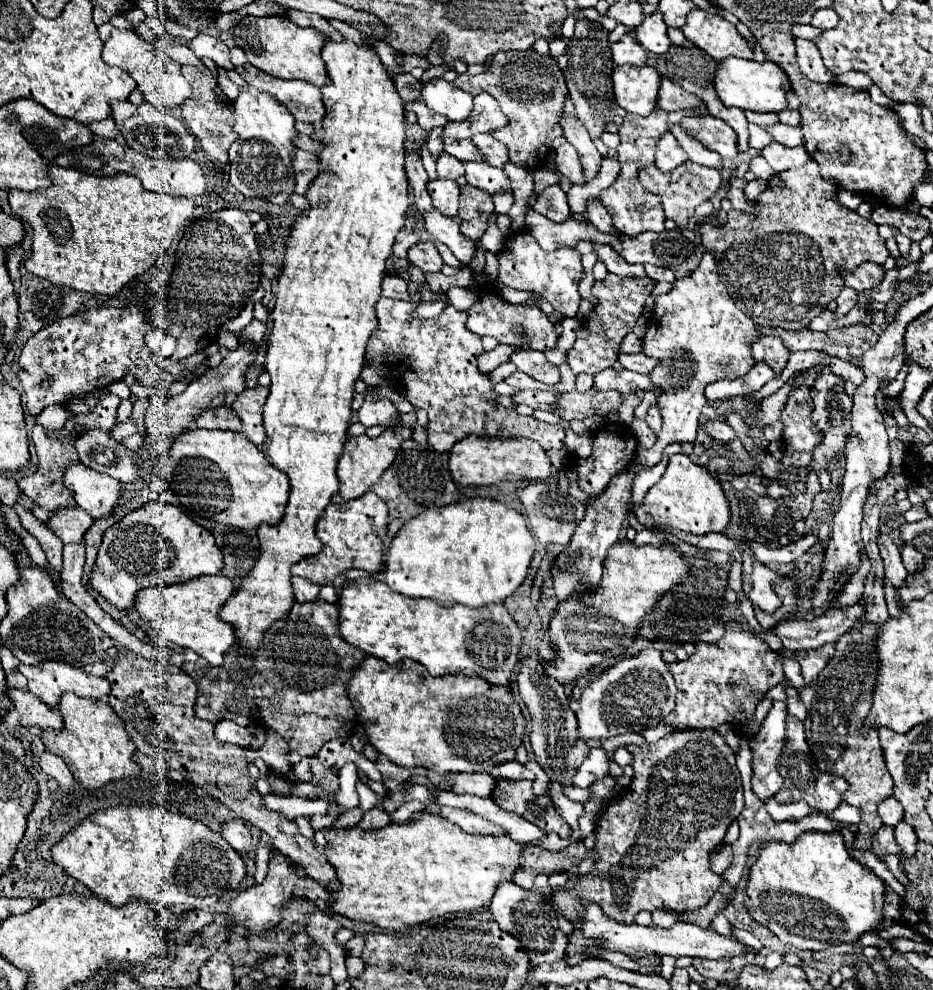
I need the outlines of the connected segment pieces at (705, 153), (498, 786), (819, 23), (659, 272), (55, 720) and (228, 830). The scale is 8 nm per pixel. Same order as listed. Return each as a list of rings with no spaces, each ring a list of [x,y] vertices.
[[[679,124],[671,126],[671,132],[673,132],[673,136],[679,140],[679,144],[683,146],[683,150],[689,154],[689,160],[691,160],[691,162],[697,162],[697,164],[701,164],[701,166],[715,168],[715,170],[721,170],[721,168],[723,168],[723,158],[721,158],[719,154],[703,148],[693,136],[685,134]]]
[[[497,780],[493,788],[493,802],[499,804],[499,808],[513,812],[535,826],[539,826],[545,832],[555,832],[561,838],[571,836],[571,826],[557,814],[549,790],[541,796],[533,794],[533,782],[531,780]]]
[[[825,8],[825,10],[817,10],[811,24],[819,30],[831,30],[837,26],[837,12],[833,8]]]
[[[647,264],[647,266],[645,266],[645,270],[647,270],[649,278],[651,278],[651,280],[655,280],[655,282],[669,282],[669,284],[673,284],[673,282],[675,282],[675,274],[673,274],[669,268],[659,268],[659,266]]]
[[[7,690],[13,700],[13,710],[9,710],[3,718],[9,726],[39,726],[39,728],[63,728],[63,718],[57,710],[45,706],[37,696],[29,690]]]
[[[235,820],[235,822],[227,822],[223,826],[223,838],[241,854],[241,856],[247,856],[251,844],[253,844],[253,836],[249,832],[249,828],[245,826],[243,820]]]

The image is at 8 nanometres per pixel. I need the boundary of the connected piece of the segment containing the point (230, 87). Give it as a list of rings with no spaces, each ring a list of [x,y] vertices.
[[[219,68],[219,88],[231,98],[231,100],[235,100],[237,96],[239,96],[239,86],[235,86],[231,80],[229,80],[229,76],[227,76],[227,72],[223,70],[223,68]]]

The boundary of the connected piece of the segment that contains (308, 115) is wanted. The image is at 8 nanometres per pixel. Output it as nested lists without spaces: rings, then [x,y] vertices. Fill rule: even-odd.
[[[251,64],[237,66],[237,72],[245,78],[245,82],[261,92],[271,94],[279,104],[283,104],[295,120],[301,122],[321,122],[325,116],[323,94],[317,86],[303,80],[281,80],[267,72],[257,70]]]

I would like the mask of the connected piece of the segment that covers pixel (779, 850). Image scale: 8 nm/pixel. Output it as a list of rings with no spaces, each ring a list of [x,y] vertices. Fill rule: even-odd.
[[[803,834],[795,844],[765,844],[757,862],[751,866],[745,908],[751,918],[769,928],[781,942],[797,948],[821,952],[829,946],[853,944],[869,930],[877,930],[883,922],[885,882],[869,868],[849,856],[841,834]]]

